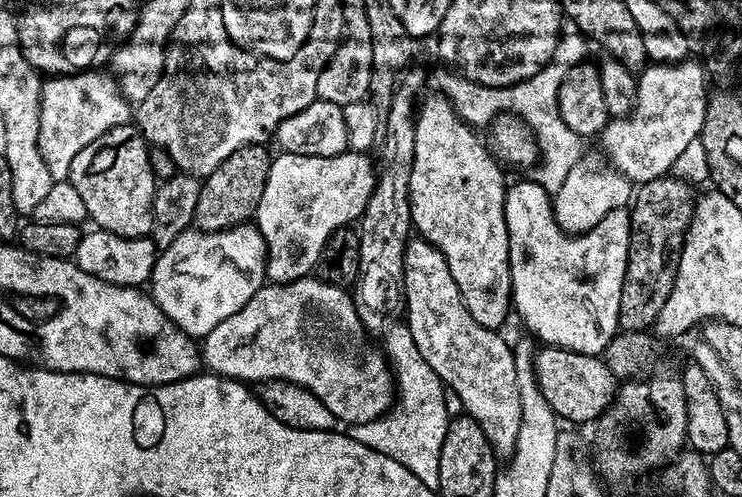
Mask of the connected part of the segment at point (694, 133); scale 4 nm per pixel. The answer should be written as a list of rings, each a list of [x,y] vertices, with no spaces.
[[[687,60],[673,66],[647,65],[637,77],[636,111],[628,116],[611,117],[598,138],[614,170],[638,186],[667,175],[690,142],[699,139],[710,95],[709,89],[706,90],[706,79],[707,73],[699,61]]]

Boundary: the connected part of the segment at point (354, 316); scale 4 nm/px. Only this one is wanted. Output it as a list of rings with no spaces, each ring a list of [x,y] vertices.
[[[313,278],[272,282],[256,293],[230,318],[218,322],[202,340],[202,364],[209,373],[241,382],[287,380],[314,394],[334,414],[341,425],[370,423],[385,415],[394,404],[394,373],[385,353],[364,341],[365,321],[360,319],[358,304],[332,284]]]

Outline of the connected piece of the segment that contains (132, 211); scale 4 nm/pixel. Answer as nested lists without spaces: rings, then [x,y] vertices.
[[[131,123],[105,132],[92,144],[87,144],[82,150],[78,150],[70,169],[70,183],[74,186],[74,190],[78,190],[78,194],[82,194],[82,202],[86,202],[91,223],[96,223],[93,225],[97,229],[130,237],[147,237],[151,233],[152,203],[158,179],[151,170],[148,150],[149,145],[144,137],[138,134]]]

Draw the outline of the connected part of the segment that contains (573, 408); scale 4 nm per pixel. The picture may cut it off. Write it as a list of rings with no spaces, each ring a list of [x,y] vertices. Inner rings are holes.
[[[544,346],[536,355],[534,367],[542,398],[546,398],[546,402],[561,421],[573,420],[576,424],[584,424],[587,420],[599,420],[601,414],[612,405],[612,397],[618,391],[616,377],[605,366],[600,356]]]

